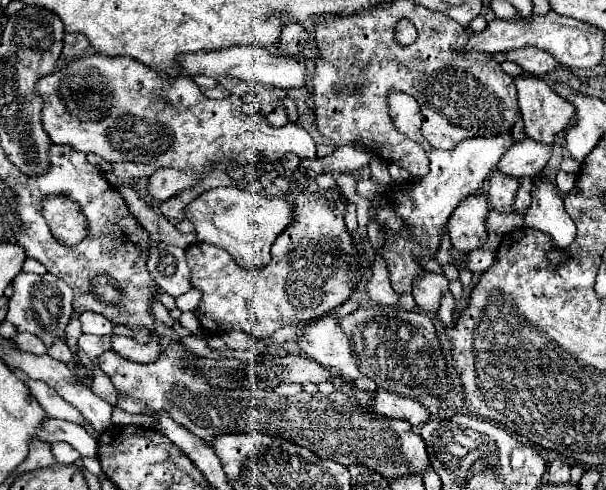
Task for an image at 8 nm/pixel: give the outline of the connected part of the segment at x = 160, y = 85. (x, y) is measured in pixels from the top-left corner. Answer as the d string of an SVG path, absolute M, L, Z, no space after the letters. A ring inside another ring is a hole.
M93 54L73 60L55 74L41 78L37 90L45 98L41 120L53 144L71 146L77 152L99 154L113 166L113 172L119 178L149 178L159 168L187 170L193 166L223 162L225 158L233 158L237 164L247 164L251 162L251 156L257 154L265 156L267 160L281 160L289 152L297 154L301 160L315 158L315 140L297 124L273 128L267 124L265 116L243 112L239 96L227 96L223 100L205 98L189 76L179 74L169 82L163 82L155 70L123 56L107 58Z

